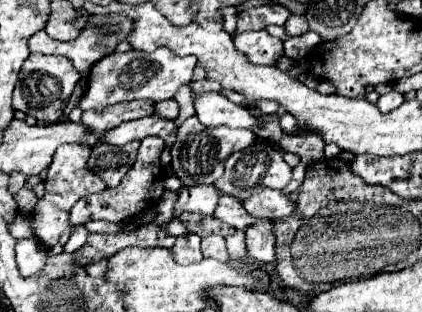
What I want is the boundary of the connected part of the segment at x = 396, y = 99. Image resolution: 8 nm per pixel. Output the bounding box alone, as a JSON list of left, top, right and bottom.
[377,91,405,113]

